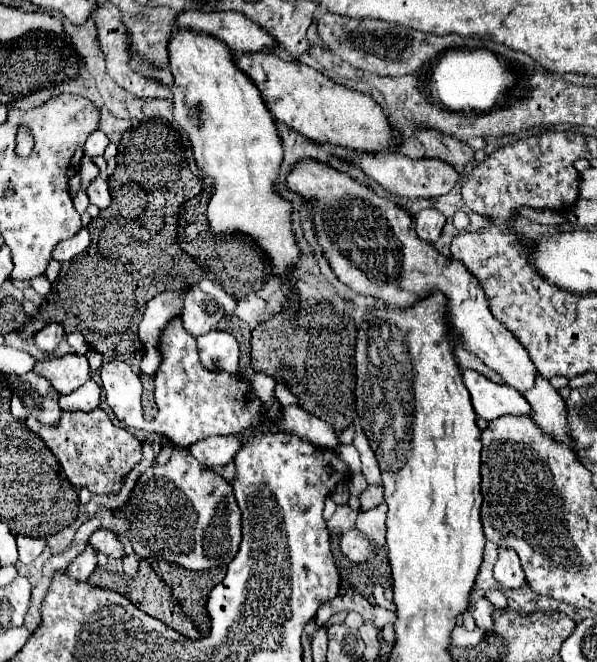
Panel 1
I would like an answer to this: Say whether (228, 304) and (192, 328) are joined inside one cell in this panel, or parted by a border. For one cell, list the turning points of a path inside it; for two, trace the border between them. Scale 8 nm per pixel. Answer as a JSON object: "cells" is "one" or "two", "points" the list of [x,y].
{"cells":"two","points":[[196,287],[202,290],[202,292],[205,292],[206,294],[212,296],[212,298],[225,310],[225,316]]}

